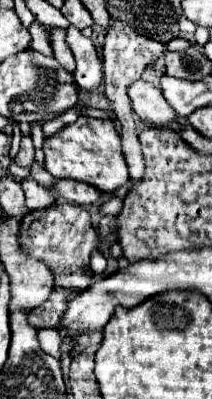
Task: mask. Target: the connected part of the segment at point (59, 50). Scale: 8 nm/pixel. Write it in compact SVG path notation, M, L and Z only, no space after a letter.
M54 29L54 31L52 31L52 49L54 49L54 55L56 55L58 63L60 63L66 71L74 73L76 61L74 61L74 55L72 55L70 45L66 43L66 29Z

